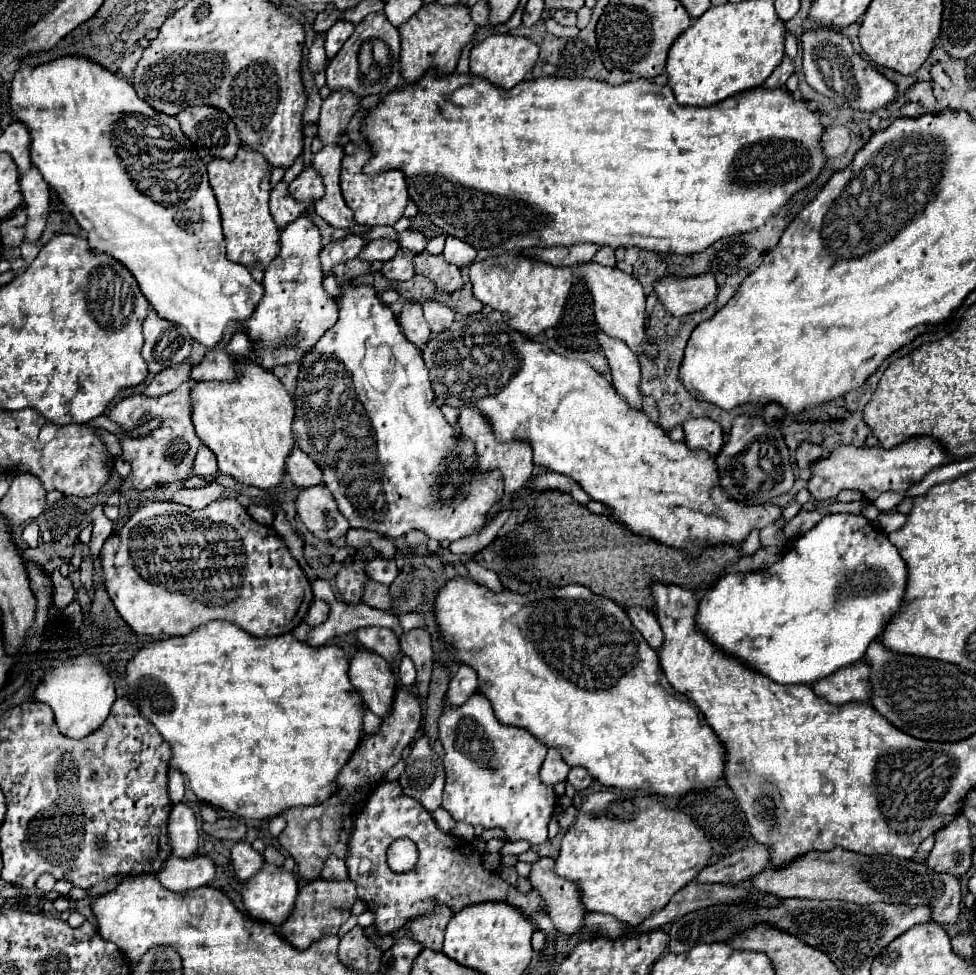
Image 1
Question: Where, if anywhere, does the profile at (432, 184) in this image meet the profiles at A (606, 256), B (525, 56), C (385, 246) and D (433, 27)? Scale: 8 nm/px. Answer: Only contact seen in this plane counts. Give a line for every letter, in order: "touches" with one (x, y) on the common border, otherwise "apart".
A: touches (607, 246)
B: touches (493, 83)
C: apart
D: touches (427, 77)

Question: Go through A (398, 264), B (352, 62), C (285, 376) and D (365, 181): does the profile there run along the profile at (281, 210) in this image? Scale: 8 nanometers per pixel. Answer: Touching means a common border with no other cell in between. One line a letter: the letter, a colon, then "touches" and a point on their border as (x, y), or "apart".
A: apart
B: apart
C: apart
D: apart

